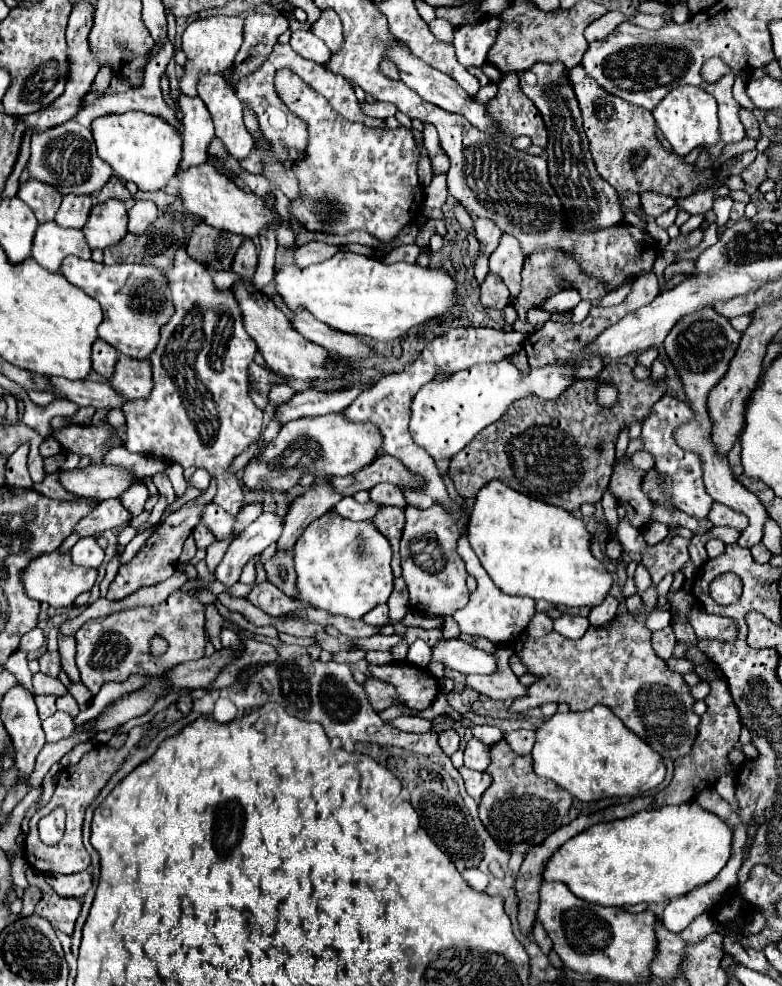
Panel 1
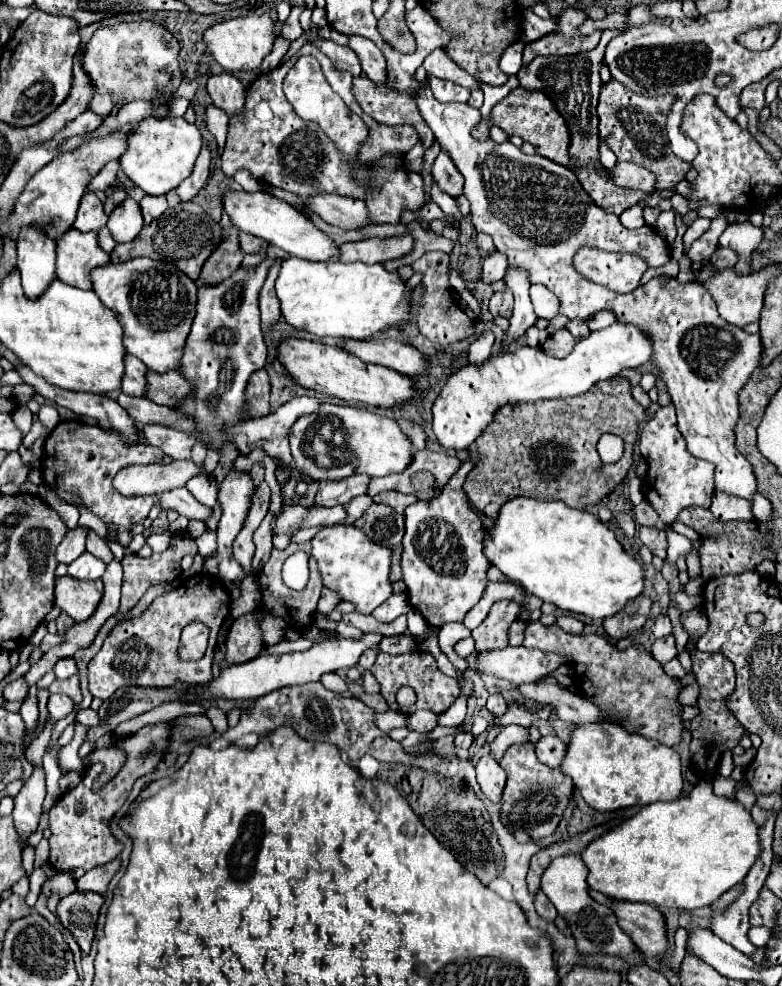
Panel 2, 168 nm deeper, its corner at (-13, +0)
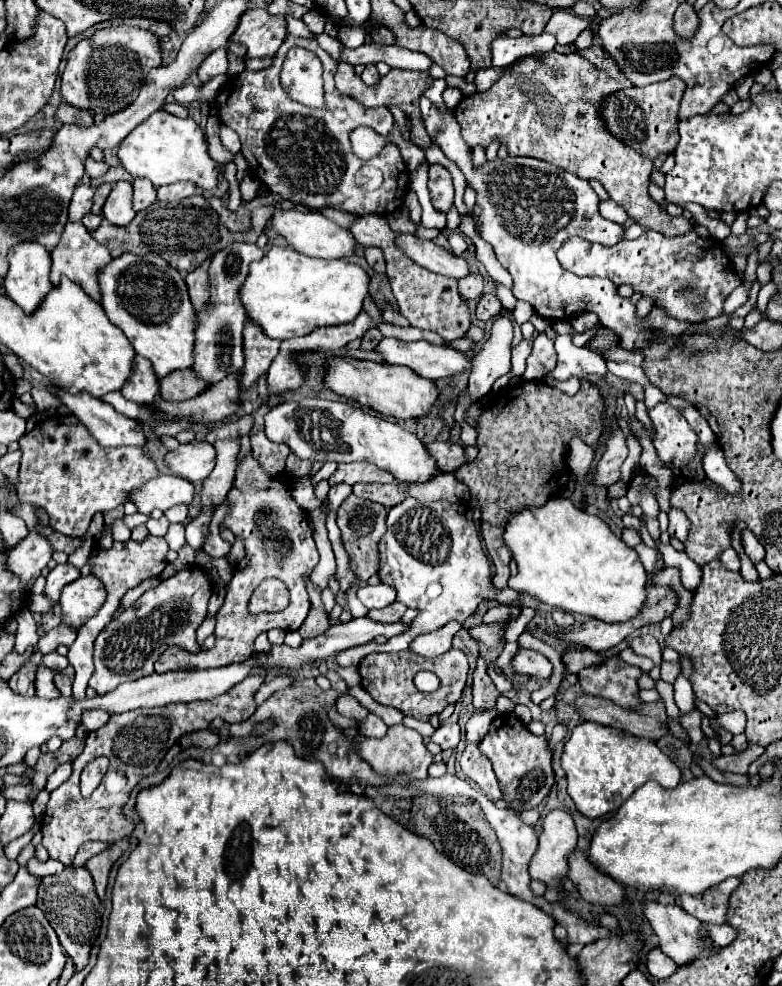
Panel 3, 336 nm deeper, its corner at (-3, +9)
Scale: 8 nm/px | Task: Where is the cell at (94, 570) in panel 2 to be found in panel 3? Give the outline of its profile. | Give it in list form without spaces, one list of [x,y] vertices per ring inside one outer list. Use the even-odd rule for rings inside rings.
[[[62,563],[62,565],[56,565],[54,569],[50,569],[50,573],[46,575],[46,595],[52,599],[54,605],[58,603],[62,587],[76,581],[78,577],[80,577],[80,569],[70,563]]]

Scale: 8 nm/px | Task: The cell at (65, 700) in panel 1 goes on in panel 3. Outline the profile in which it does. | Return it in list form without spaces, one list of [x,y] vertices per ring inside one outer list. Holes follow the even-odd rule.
[[[84,711],[82,713],[82,725],[88,729],[88,731],[94,731],[94,729],[100,729],[102,725],[106,725],[110,719],[110,713],[104,713],[104,711]]]

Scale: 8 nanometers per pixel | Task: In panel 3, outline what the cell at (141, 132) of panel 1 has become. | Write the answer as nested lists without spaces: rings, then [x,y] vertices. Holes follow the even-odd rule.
[[[164,109],[152,113],[120,143],[118,159],[134,179],[148,179],[154,187],[170,185],[176,181],[194,181],[196,187],[208,191],[216,187],[220,173],[220,165],[208,155],[202,129],[198,129],[190,117],[180,119]]]

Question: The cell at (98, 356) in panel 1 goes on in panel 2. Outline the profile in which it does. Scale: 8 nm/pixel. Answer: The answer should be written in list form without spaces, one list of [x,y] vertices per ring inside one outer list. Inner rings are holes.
[[[126,356],[124,358],[124,366],[126,366],[126,374],[124,374],[124,380],[122,380],[122,392],[128,394],[128,396],[146,396],[146,386],[148,386],[148,380],[146,380],[146,372],[148,368],[134,356]]]

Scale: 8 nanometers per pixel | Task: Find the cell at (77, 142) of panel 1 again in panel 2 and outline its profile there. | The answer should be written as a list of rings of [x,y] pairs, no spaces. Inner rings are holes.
[[[116,160],[108,162],[108,164],[92,178],[92,182],[88,184],[88,190],[92,190],[92,192],[96,192],[96,190],[108,190],[110,184],[116,180],[118,168],[120,168],[120,164],[118,164]]]

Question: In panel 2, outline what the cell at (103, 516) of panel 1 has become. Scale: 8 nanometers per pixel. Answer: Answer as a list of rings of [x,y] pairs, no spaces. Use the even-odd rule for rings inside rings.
[[[76,528],[64,536],[60,546],[56,548],[56,562],[58,564],[70,564],[84,552],[84,542],[86,542],[86,530]]]

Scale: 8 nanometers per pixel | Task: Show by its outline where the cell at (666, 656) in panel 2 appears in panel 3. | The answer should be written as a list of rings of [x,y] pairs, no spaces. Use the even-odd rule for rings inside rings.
[[[640,635],[640,637],[636,637],[636,639],[632,639],[632,645],[630,645],[638,655],[646,655],[646,657],[650,657],[656,665],[660,665],[660,661],[662,661],[662,647],[660,647],[660,643],[658,643],[658,639],[656,637],[652,637],[652,635]]]

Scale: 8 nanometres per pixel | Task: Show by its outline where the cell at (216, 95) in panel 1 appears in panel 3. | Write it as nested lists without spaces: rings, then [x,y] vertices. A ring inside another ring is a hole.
[[[224,47],[216,49],[214,53],[210,53],[206,57],[206,61],[198,69],[198,77],[200,77],[202,83],[208,83],[216,75],[228,75],[228,57],[226,57],[226,49]]]

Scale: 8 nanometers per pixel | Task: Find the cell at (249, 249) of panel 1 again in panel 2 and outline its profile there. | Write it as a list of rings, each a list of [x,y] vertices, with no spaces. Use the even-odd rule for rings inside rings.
[[[240,232],[240,248],[242,248],[242,252],[246,252],[246,254],[252,254],[252,252],[266,252],[268,242],[266,242],[266,240],[260,240],[260,238],[252,236],[252,234]]]

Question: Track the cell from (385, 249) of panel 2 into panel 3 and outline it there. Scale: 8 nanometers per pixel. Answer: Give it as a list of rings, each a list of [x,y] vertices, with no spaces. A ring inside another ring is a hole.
[[[396,233],[396,243],[410,259],[414,259],[416,263],[420,263],[422,267],[426,267],[434,273],[450,275],[456,279],[470,273],[468,265],[462,257],[456,257],[450,251],[446,251],[444,247],[438,247],[432,241],[420,239],[414,233]]]

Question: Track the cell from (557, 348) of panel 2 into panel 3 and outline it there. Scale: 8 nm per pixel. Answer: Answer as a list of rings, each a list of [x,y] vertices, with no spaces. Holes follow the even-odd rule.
[[[540,333],[534,341],[532,353],[526,361],[526,381],[536,381],[542,379],[544,371],[552,371],[556,365],[556,351],[554,351],[554,341]]]

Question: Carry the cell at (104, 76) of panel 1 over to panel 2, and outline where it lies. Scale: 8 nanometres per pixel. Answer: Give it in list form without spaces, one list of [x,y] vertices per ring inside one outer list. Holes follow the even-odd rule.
[[[96,94],[96,96],[92,96],[92,102],[88,104],[88,110],[98,114],[98,116],[102,116],[102,120],[106,120],[110,110],[112,110],[110,96],[108,94]]]

